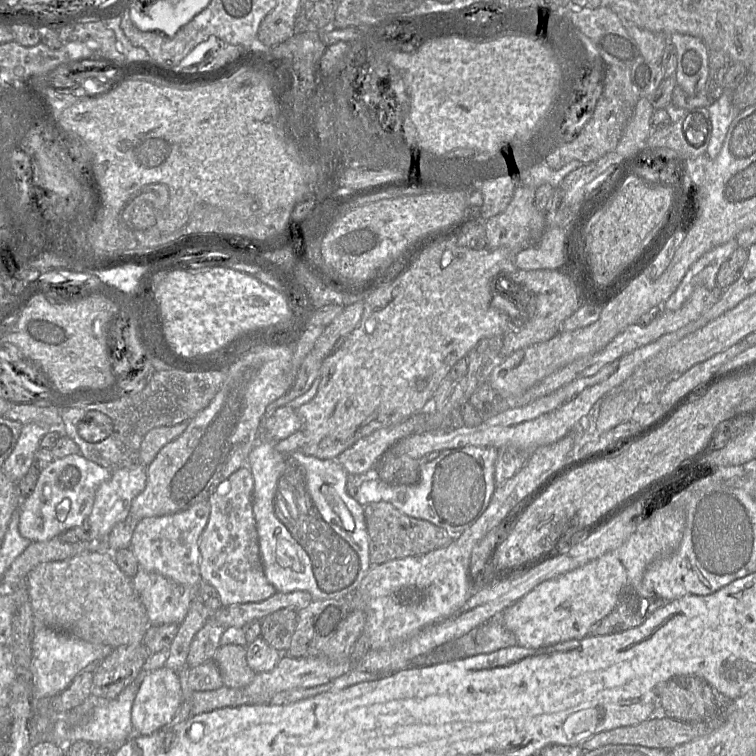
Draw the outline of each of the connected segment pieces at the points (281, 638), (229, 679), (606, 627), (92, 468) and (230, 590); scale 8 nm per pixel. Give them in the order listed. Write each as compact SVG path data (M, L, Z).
M283 608L261 620L261 637L272 647L286 653L297 626L298 610Z
M241 645L220 646L215 653L214 661L227 687L244 688L257 675L248 665L246 647Z
M642 582L625 585L613 611L596 623L589 635L604 636L635 628L666 602L669 601L650 594Z
M81 454L54 459L40 471L32 493L20 505L18 529L31 542L44 542L82 525L92 511L95 492L109 479L111 470L87 460Z
M242 466L212 493L210 515L199 539L202 580L218 592L222 606L259 602L271 597L276 589L264 575L253 515L254 480L250 469Z

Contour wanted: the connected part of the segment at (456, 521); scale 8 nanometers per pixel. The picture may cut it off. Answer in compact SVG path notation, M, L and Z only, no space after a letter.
M465 446L434 451L418 460L420 468L416 484L389 484L372 474L362 478L355 500L362 506L388 502L407 516L426 520L449 534L461 535L484 513L497 488L494 479L497 449Z

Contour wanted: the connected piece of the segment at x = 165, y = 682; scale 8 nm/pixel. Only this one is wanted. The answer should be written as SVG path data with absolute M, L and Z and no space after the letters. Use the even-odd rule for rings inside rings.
M164 666L147 673L139 685L131 709L131 722L134 734L150 735L164 727L169 727L182 702L183 693L177 672Z

